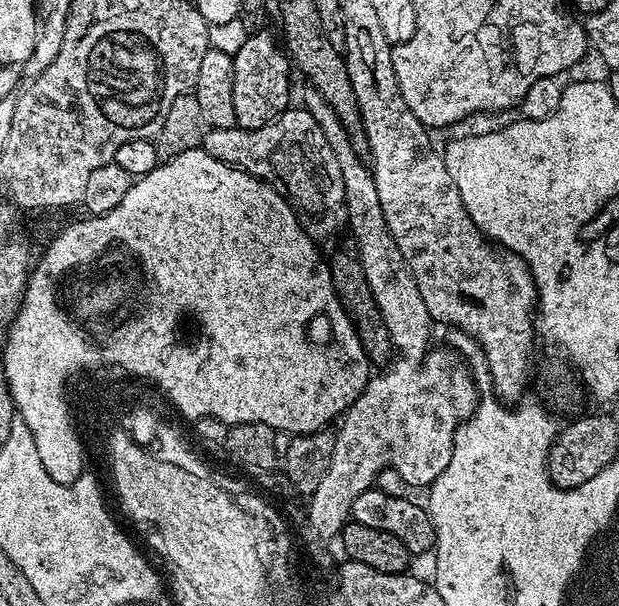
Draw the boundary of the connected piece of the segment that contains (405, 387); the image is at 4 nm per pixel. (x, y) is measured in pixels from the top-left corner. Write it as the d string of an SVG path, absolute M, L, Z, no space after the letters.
M433 347L419 362L397 359L391 366L377 372L380 373L369 379L364 393L343 413L340 429L334 432L336 441L330 466L311 489L310 496L328 496L328 500L324 500L324 504L328 504L328 512L332 512L332 508L340 508L340 512L351 513L354 498L373 487L379 473L386 468L396 470L408 486L427 489L442 470L450 466L456 432L477 407L478 396L476 400L472 372L464 365L463 358L448 348Z

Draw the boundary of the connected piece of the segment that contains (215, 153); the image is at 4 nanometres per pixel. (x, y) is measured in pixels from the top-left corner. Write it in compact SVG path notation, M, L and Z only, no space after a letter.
M296 106L291 110L281 111L275 118L269 120L266 126L255 128L249 132L245 128L224 127L228 126L212 126L204 133L202 147L206 154L210 154L210 158L227 160L235 167L248 172L251 176L256 176L283 194L288 205L296 212L296 219L309 240L313 242L328 240L335 232L345 231L348 223L348 211L342 186L342 174L338 170L334 150L330 150L330 142L326 142L326 134L322 134L318 122L314 122L314 118L309 112Z

